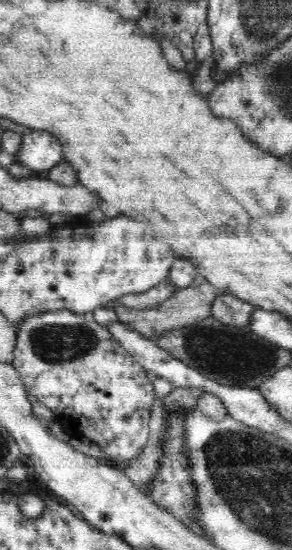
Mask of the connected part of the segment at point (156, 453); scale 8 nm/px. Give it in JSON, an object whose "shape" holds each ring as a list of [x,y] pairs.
{"shape":[[[154,396],[154,403],[150,412],[148,424],[148,441],[146,447],[140,455],[133,456],[125,468],[125,475],[132,481],[133,485],[138,486],[146,495],[152,479],[156,477],[156,471],[162,459],[159,438],[163,435],[164,424],[164,405],[163,398]]]}

